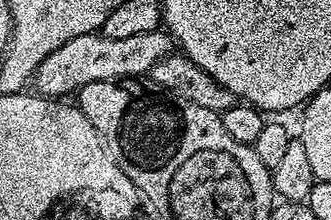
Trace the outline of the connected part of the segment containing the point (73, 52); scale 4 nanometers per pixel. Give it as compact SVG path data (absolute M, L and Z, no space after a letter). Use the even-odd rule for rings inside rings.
M164 30L136 33L133 37L114 38L102 33L75 37L67 45L59 45L55 53L47 53L31 80L36 94L46 97L69 97L81 91L91 81L112 79L136 79L149 74L155 61L163 61L171 54L175 44ZM70 94L70 95L69 95ZM69 95L69 96L65 96Z

